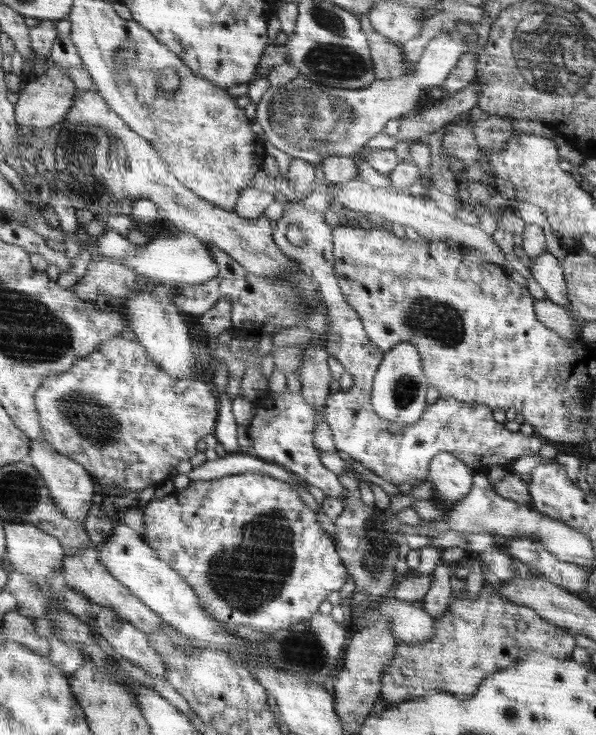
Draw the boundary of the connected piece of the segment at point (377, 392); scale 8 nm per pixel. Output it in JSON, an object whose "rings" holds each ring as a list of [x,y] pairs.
{"rings":[[[408,342],[396,344],[385,352],[381,366],[373,380],[372,405],[374,410],[387,421],[407,427],[418,423],[426,410],[426,390],[429,384],[423,373],[422,359],[416,348]]]}

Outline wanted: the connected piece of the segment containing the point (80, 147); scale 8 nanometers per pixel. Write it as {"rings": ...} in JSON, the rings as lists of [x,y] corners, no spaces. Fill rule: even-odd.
{"rings":[[[92,87],[87,91],[87,93],[77,94],[77,97],[74,98],[73,108],[70,109],[68,113],[66,113],[66,118],[64,118],[64,120],[62,120],[49,131],[46,137],[47,143],[42,151],[40,151],[40,153],[44,154],[44,166],[46,166],[48,170],[48,176],[51,180],[51,185],[56,192],[60,192],[69,198],[80,198],[80,200],[82,200],[82,206],[80,206],[80,210],[88,210],[95,216],[102,215],[103,218],[108,218],[110,215],[120,215],[117,213],[117,211],[118,209],[121,210],[122,206],[127,204],[134,204],[139,198],[146,198],[152,200],[152,202],[156,204],[156,207],[162,212],[161,218],[171,226],[173,231],[189,232],[196,238],[202,240],[203,243],[207,243],[214,247],[220,247],[234,259],[237,259],[237,261],[243,267],[245,267],[245,269],[249,271],[250,274],[278,280],[285,279],[290,273],[297,273],[298,271],[302,271],[308,275],[308,270],[302,264],[300,264],[295,259],[290,258],[289,255],[286,255],[284,251],[282,251],[277,245],[276,240],[273,238],[274,230],[270,227],[269,219],[267,219],[265,216],[257,219],[242,218],[237,214],[236,211],[223,210],[222,208],[215,206],[213,203],[207,202],[206,200],[198,197],[196,194],[194,194],[194,192],[192,192],[192,190],[189,190],[181,182],[178,182],[178,179],[172,174],[170,167],[166,164],[166,162],[161,159],[154,146],[152,146],[148,140],[142,138],[141,135],[138,135],[136,132],[130,130],[130,128],[126,126],[125,122],[118,115],[119,114],[116,111],[109,107],[109,104],[105,102],[105,99],[102,98],[102,96],[100,96],[95,87]]]}

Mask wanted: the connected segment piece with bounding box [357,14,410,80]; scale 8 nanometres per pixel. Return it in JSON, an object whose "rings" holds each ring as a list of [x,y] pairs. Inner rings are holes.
{"rings":[[[357,15],[357,17],[362,22],[362,27],[364,27],[364,31],[368,35],[377,80],[406,75],[410,66],[404,62],[404,54],[400,46],[391,43],[383,34],[376,32],[368,15]]]}

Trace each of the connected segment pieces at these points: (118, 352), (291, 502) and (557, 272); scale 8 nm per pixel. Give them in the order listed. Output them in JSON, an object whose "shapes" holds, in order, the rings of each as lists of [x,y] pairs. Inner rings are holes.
{"shapes":[[[[121,336],[110,338],[110,341],[100,346],[96,353],[78,360],[69,371],[46,377],[45,383],[37,390],[37,409],[43,426],[42,438],[53,444],[54,450],[74,459],[74,462],[81,463],[86,470],[89,470],[89,474],[94,475],[94,478],[99,478],[97,481],[102,488],[109,490],[113,484],[117,489],[127,488],[128,491],[137,492],[160,484],[160,480],[164,480],[172,470],[176,470],[176,464],[180,465],[182,460],[190,460],[196,454],[198,442],[204,436],[214,432],[216,418],[218,418],[218,400],[212,394],[212,390],[204,384],[204,381],[198,378],[174,378],[149,357],[148,351],[142,344],[131,342]]],[[[247,472],[244,474],[233,474],[223,476],[214,480],[192,481],[185,489],[174,490],[168,489],[168,494],[157,495],[149,501],[148,504],[142,505],[143,509],[143,542],[152,548],[158,558],[166,562],[174,571],[184,579],[188,587],[192,587],[194,594],[198,597],[200,605],[212,619],[222,622],[230,627],[248,626],[258,632],[273,633],[278,629],[285,629],[290,625],[297,625],[298,622],[310,620],[318,612],[318,606],[326,600],[330,592],[340,591],[346,582],[346,570],[340,564],[340,558],[334,550],[332,538],[324,536],[324,528],[316,520],[314,511],[306,506],[306,503],[299,497],[298,491],[293,489],[288,483],[282,482],[277,478],[272,478],[267,474]]],[[[550,252],[531,258],[530,274],[546,292],[548,300],[566,308],[569,307],[567,284],[563,275],[561,260]]]]}

